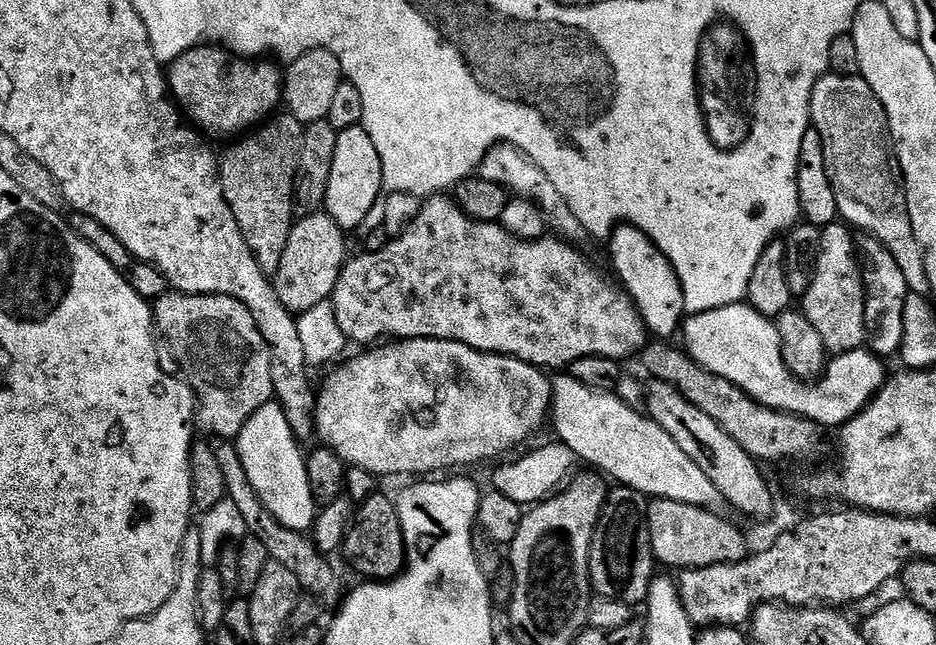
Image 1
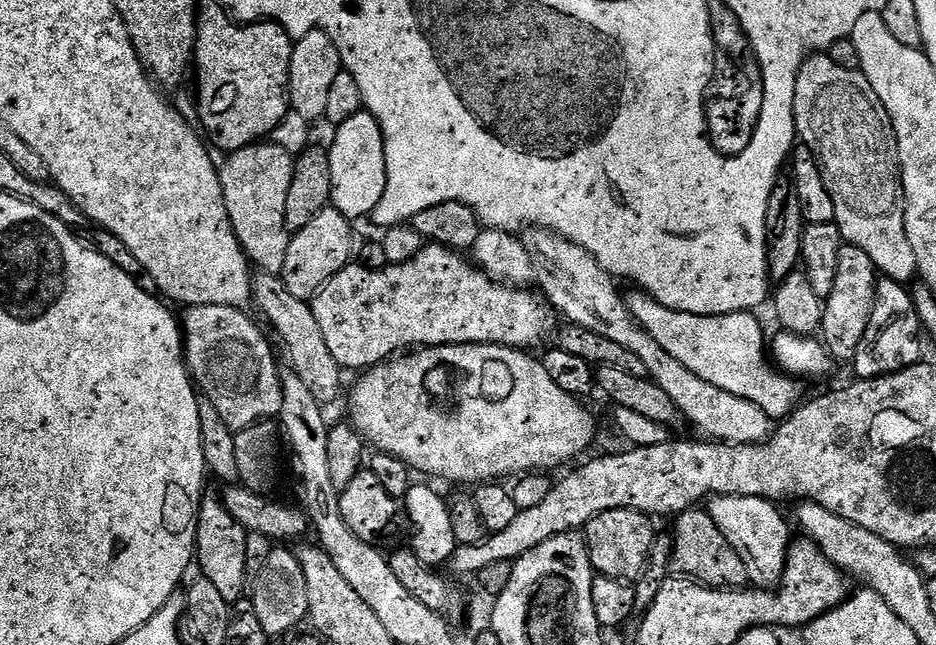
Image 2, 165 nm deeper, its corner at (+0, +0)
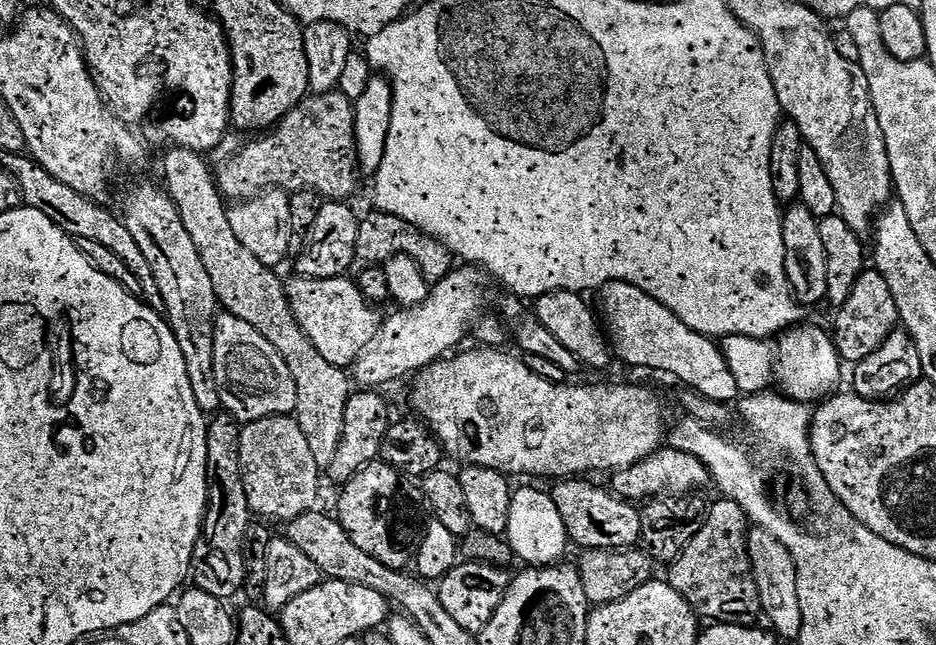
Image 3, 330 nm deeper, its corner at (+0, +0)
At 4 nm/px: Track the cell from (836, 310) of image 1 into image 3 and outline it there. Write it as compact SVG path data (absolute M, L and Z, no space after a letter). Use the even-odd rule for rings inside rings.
M865 270L854 284L854 291L846 302L839 305L836 316L836 332L834 339L841 361L845 365L854 366L862 362L862 358L870 358L891 332L897 331L900 324L898 306L894 302L894 294L890 294L890 286L886 286L886 278L875 270Z

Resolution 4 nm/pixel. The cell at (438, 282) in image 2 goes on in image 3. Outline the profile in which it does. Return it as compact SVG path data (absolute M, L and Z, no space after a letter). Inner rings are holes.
M335 276L325 280L295 278L288 280L286 287L289 304L299 326L305 331L314 344L314 348L330 363L345 370L356 363L358 354L366 350L370 338L378 334L382 316L371 303L364 299L360 292L361 285L344 276Z

